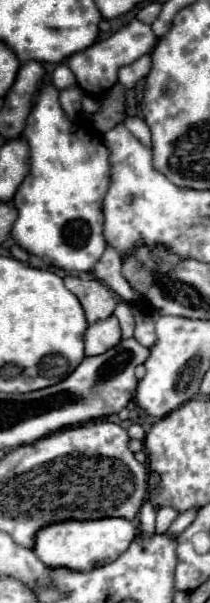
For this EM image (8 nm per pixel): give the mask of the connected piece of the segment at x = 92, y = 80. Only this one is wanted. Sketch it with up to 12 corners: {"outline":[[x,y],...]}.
{"outline":[[132,18],[66,64],[88,94],[112,88],[118,70],[149,54],[151,25]]}

